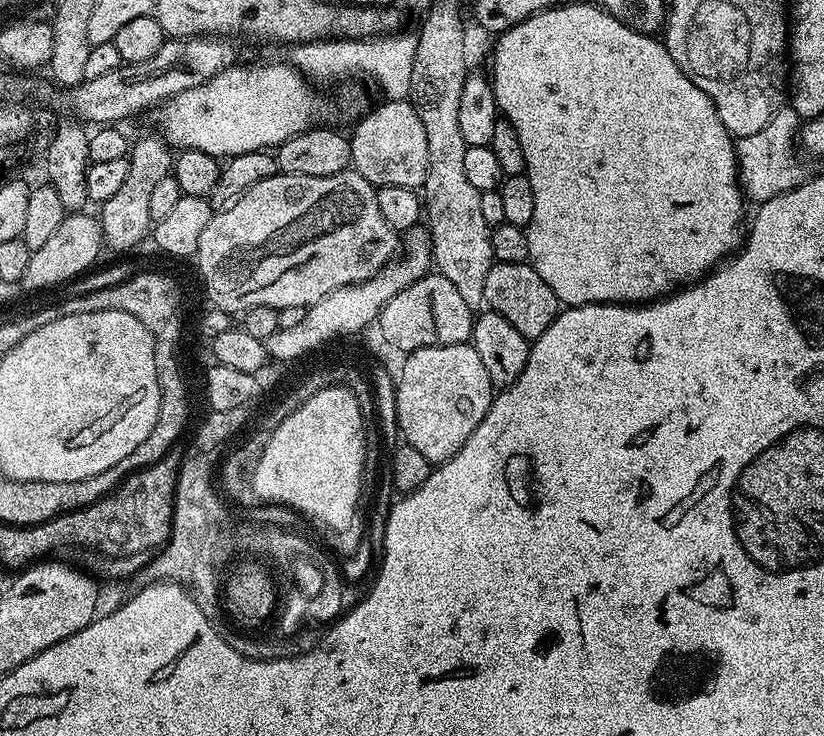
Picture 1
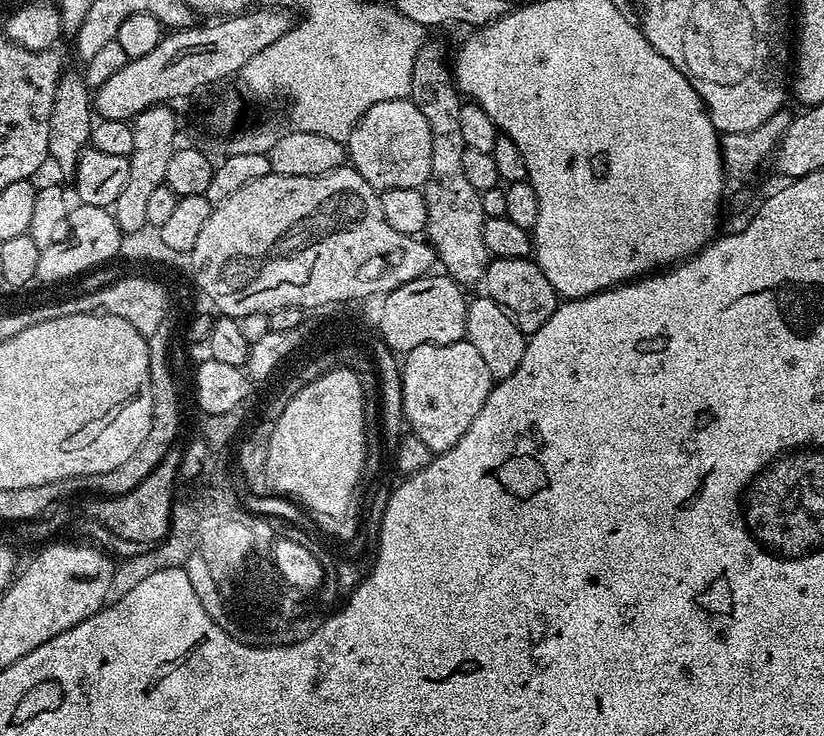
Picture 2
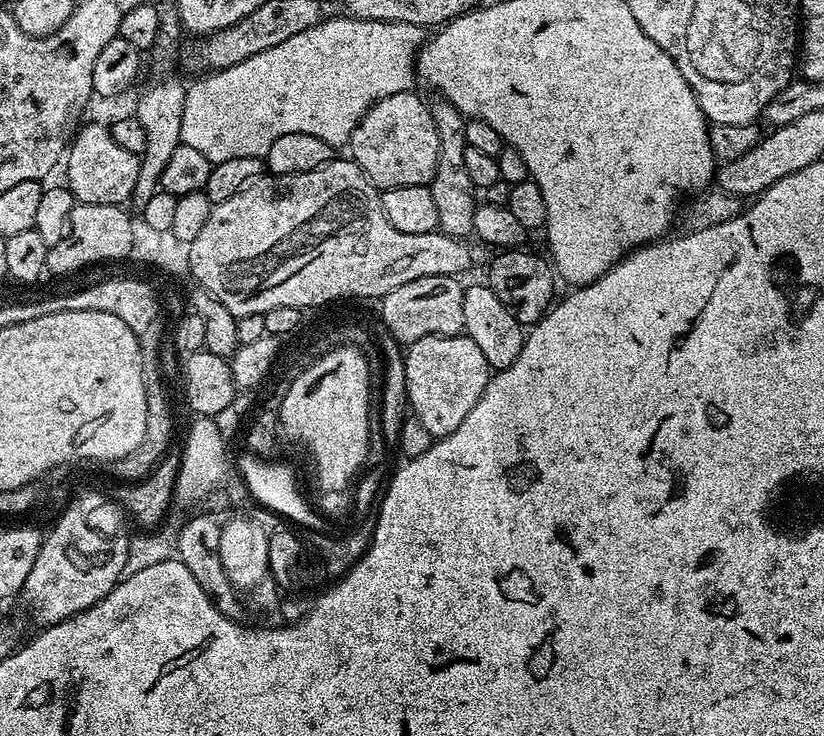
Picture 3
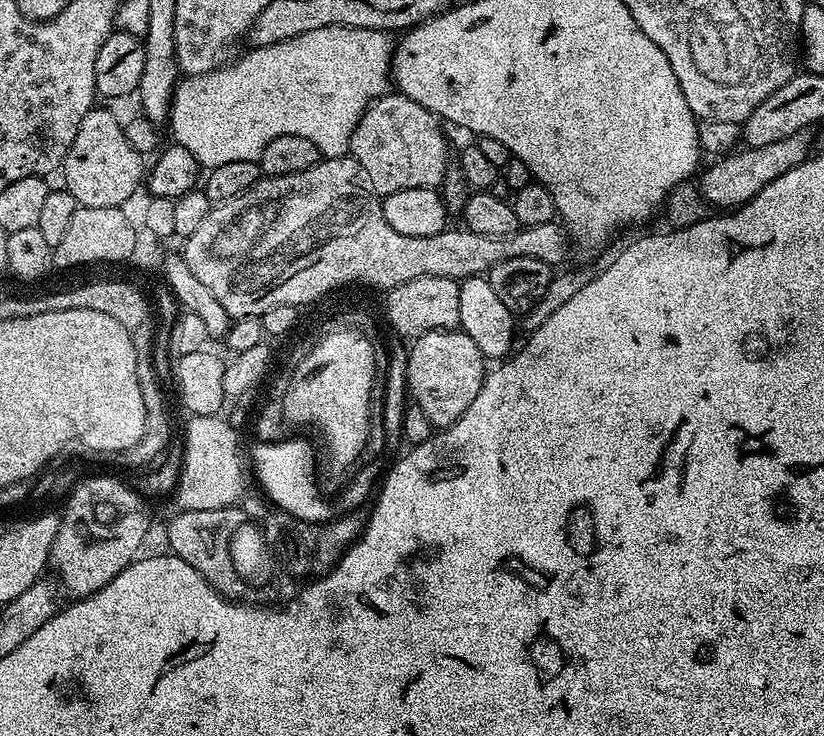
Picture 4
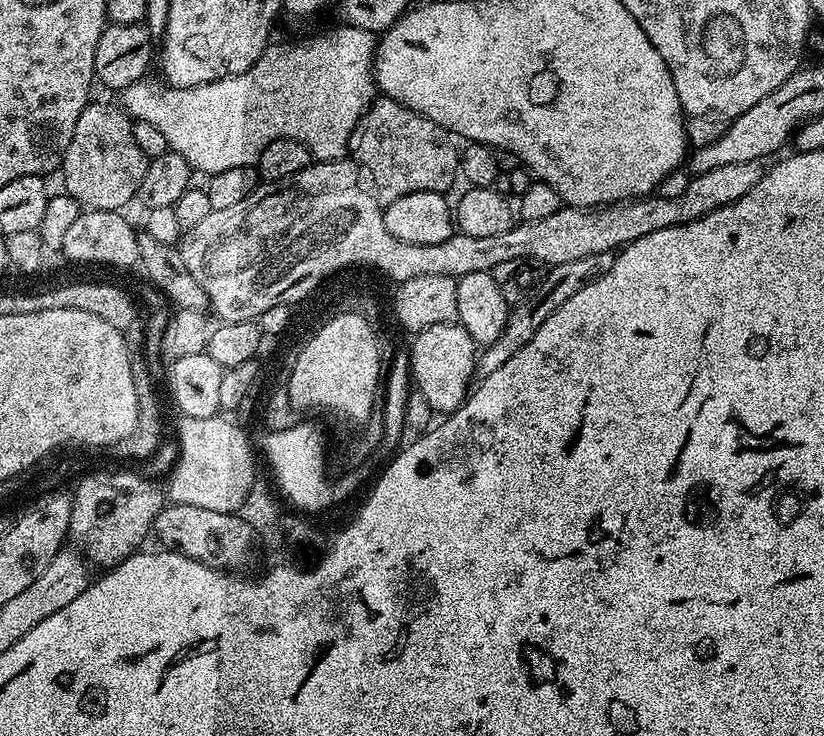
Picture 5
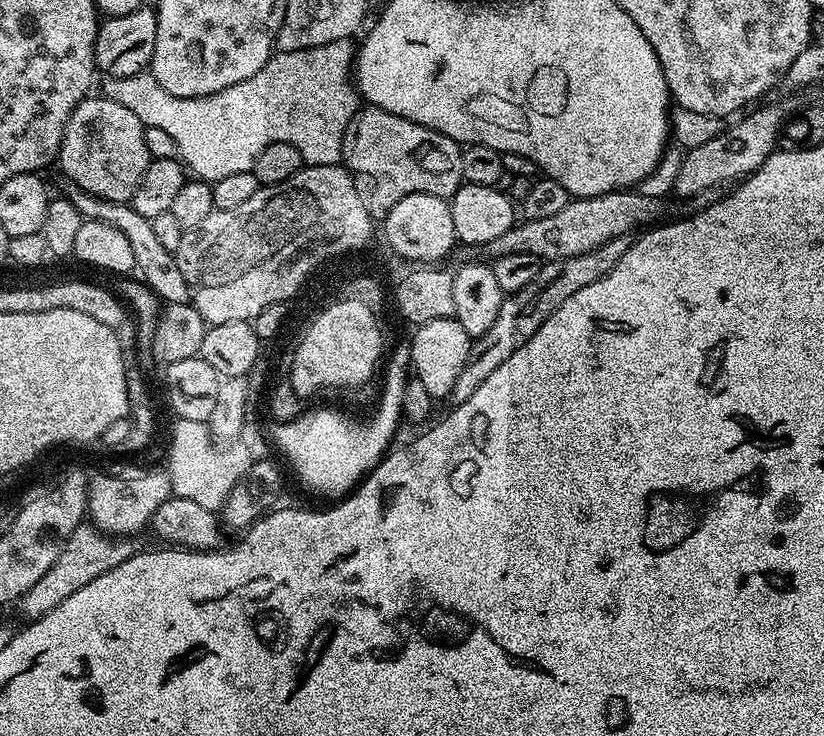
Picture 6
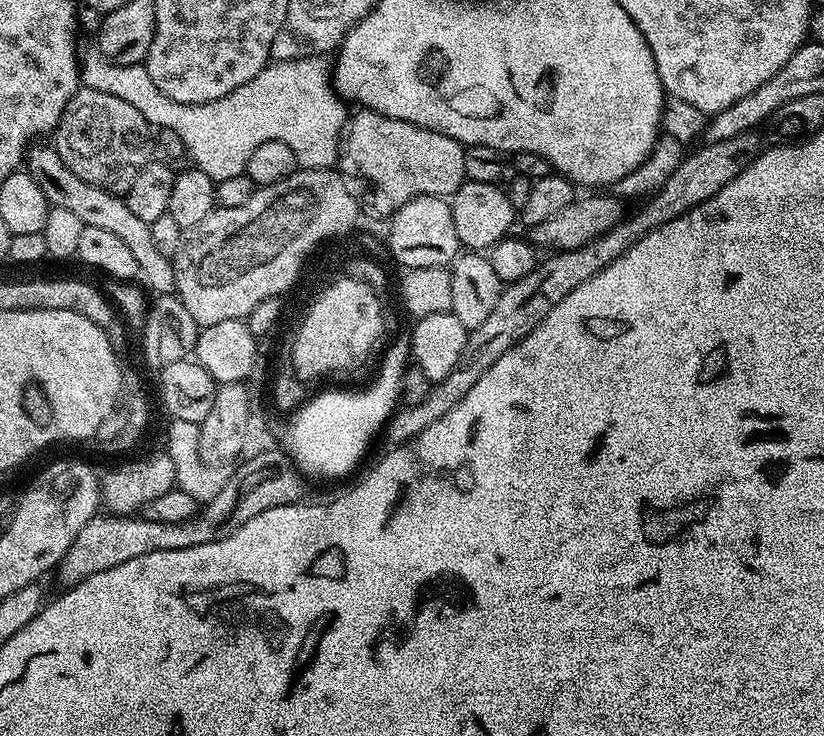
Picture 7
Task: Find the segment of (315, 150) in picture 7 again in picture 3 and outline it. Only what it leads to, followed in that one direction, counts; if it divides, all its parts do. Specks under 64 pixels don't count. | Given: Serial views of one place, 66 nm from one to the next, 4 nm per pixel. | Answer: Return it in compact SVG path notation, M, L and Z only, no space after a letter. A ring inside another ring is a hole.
M334 16L326 18L318 26L310 30L302 30L302 34L294 34L294 38L286 38L278 46L270 46L270 50L262 50L262 54L254 54L246 58L246 62L238 62L238 66L223 68L221 72L209 72L201 75L193 84L187 85L184 93L184 109L182 110L182 128L180 130L180 143L194 146L211 164L226 162L226 158L264 158L270 150L270 142L274 138L282 138L282 134L314 134L333 148L345 147L352 137L353 130L364 115L365 110L371 108L382 98L402 93L411 89L411 82L415 77L415 56L426 40L425 29L402 22L371 22L369 19L354 19L352 17Z

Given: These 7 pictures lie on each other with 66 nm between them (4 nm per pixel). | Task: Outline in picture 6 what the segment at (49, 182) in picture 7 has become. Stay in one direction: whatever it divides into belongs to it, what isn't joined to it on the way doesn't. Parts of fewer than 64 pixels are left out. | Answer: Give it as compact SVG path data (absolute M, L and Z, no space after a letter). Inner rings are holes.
M75 186L69 187L69 189L69 192L66 192L66 198L72 203L74 210L78 210L78 214L85 220L104 220L110 226L122 230L122 234L126 236L126 242L130 242L130 250L134 250L135 271L138 273L139 279L145 280L156 291L156 295L164 304L189 303L186 278L182 278L182 270L178 270L174 253L166 250L166 246L162 246L162 242L158 242L152 221L142 218L142 214L138 214L138 210L134 210L131 203L119 204L103 200Z

